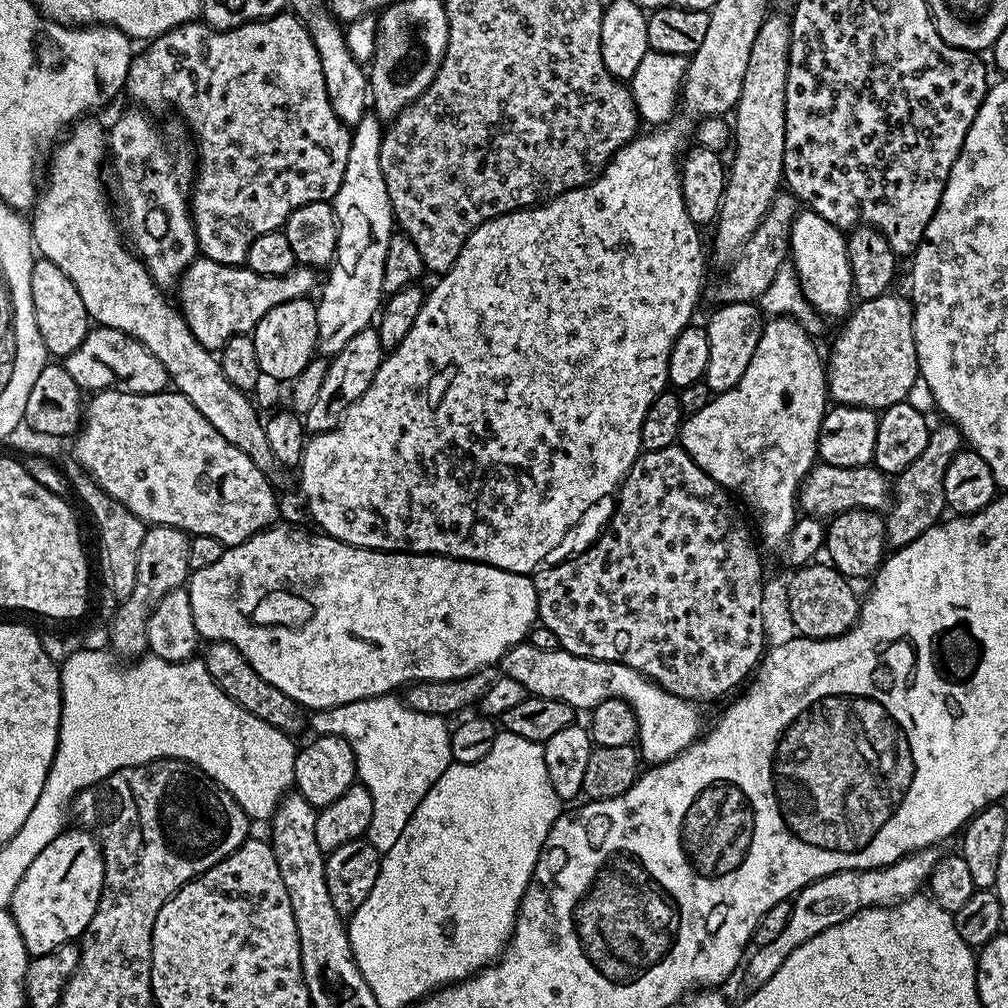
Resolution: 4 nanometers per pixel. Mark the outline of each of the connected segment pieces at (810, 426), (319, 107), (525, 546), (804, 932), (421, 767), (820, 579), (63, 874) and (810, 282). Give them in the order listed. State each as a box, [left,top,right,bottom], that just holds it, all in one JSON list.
[[678,318,830,549],[126,10,352,266],[298,123,706,574],[742,847,938,990],[310,694,454,854],[788,562,861,640],[10,826,104,956],[790,210,854,317]]

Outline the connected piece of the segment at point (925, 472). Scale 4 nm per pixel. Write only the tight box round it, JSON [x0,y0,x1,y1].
[886,422,962,549]

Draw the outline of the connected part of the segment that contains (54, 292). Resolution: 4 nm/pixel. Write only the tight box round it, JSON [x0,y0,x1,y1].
[30,258,90,358]

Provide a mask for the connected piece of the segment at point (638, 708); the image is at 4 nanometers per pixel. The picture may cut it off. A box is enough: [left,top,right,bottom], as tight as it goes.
[502,642,701,765]

